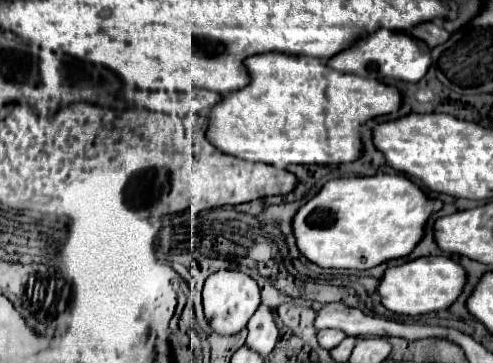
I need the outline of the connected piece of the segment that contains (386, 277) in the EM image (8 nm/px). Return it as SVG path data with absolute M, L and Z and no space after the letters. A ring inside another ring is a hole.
M427 256L387 268L377 286L377 294L387 310L405 316L419 316L449 308L461 294L463 286L465 286L465 270L457 262L453 262L447 256Z

